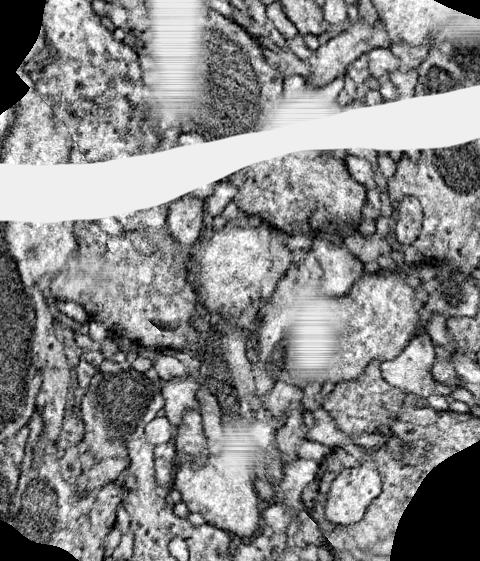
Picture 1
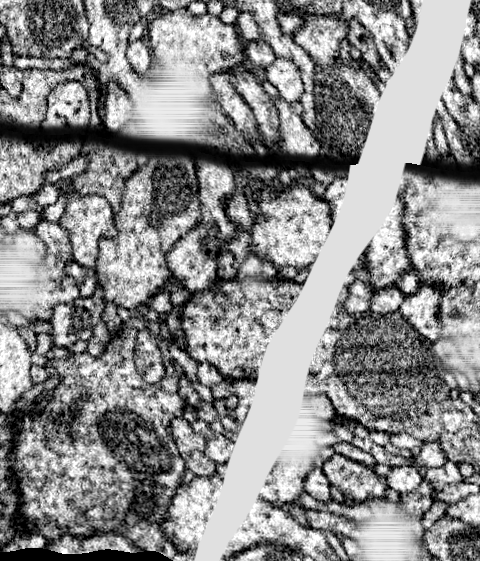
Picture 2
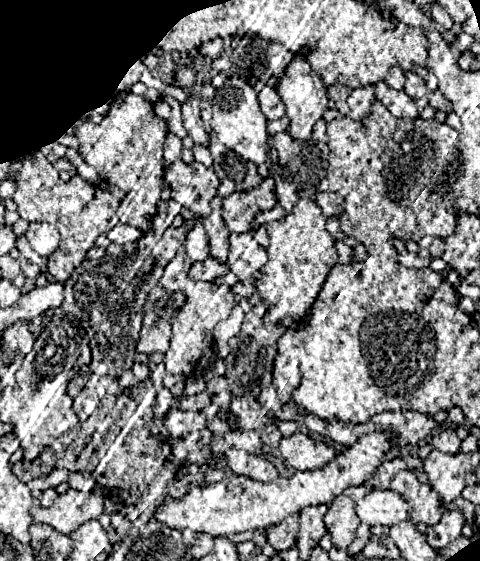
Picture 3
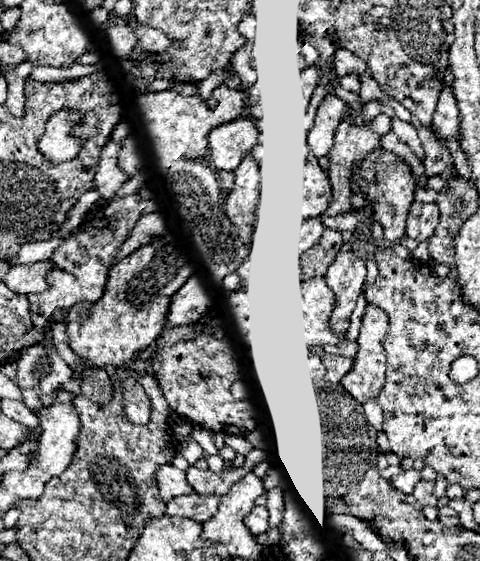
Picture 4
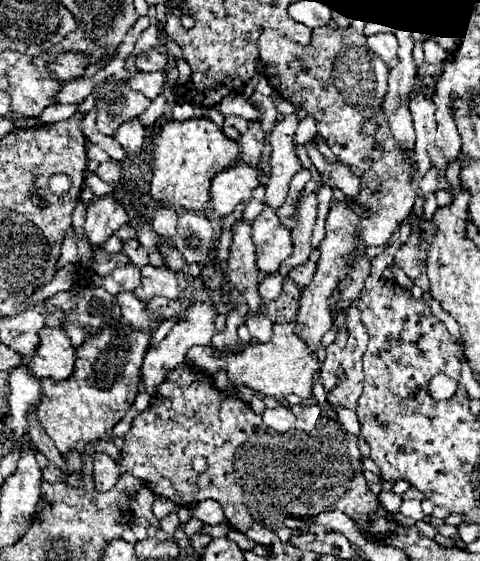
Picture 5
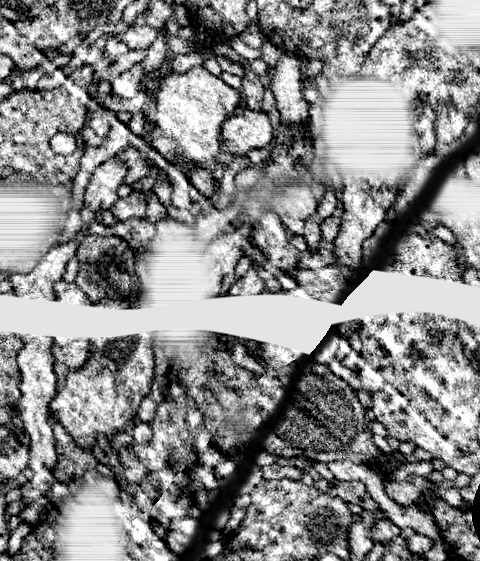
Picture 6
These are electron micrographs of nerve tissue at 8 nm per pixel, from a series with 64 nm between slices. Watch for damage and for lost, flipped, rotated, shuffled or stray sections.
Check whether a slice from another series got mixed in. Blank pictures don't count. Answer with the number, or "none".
3

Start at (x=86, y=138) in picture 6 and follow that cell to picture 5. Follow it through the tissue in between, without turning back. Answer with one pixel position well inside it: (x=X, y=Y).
(x=100, y=188)

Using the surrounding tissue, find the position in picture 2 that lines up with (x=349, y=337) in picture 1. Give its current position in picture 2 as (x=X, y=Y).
(x=148, y=214)

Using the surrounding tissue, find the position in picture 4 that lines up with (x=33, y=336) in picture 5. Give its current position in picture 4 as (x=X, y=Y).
(x=44, y=284)

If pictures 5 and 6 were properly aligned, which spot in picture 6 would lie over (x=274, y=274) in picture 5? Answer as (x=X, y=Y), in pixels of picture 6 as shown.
(x=298, y=228)

